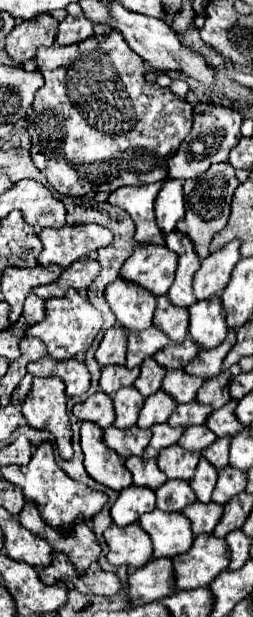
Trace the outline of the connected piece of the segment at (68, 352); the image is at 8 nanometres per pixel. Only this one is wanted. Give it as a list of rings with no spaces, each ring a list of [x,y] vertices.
[[[67,290],[65,296],[61,298],[49,298],[45,300],[45,318],[33,326],[29,326],[29,330],[25,332],[27,336],[35,336],[41,338],[47,346],[49,356],[57,358],[57,360],[65,360],[65,358],[73,358],[77,354],[85,354],[91,346],[91,342],[95,340],[97,332],[103,326],[103,316],[93,308],[93,304],[81,296],[77,290]]]

